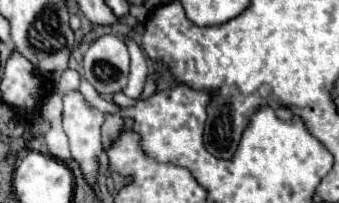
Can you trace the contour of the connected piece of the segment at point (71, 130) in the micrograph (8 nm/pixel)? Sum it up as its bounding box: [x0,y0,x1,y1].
[55,69,105,185]

